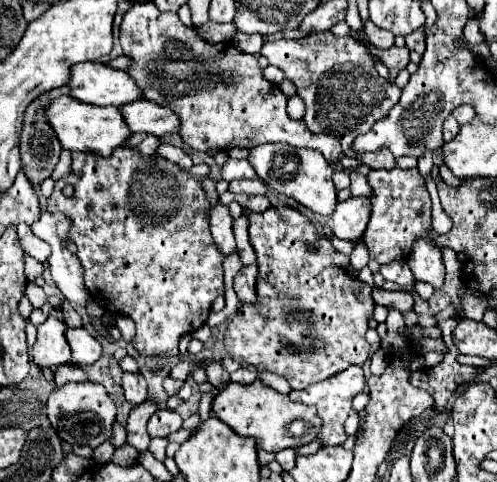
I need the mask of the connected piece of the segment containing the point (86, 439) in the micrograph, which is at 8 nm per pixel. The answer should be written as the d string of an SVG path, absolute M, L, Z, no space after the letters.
M69 382L63 388L55 388L47 400L47 418L61 440L71 444L87 444L97 448L111 438L111 426L115 422L115 404L107 390L97 382Z

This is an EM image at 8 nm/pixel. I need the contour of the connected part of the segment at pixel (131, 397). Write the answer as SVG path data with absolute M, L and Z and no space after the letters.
M123 372L121 376L121 386L125 390L125 398L137 406L141 402L147 400L147 384L145 384L145 378L141 372Z

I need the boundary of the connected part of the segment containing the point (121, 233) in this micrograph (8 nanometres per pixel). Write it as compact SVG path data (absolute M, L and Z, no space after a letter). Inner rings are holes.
M117 148L109 158L73 152L71 172L55 182L53 194L47 198L47 208L55 208L55 212L63 212L73 220L69 238L77 244L77 258L85 270L85 286L91 298L105 310L125 314L135 322L135 350L145 356L175 356L179 354L179 338L203 326L213 300L223 296L223 254L219 254L211 238L207 198L203 198L203 180L211 178L209 166L199 164L183 170L161 156L147 160L151 166L145 166L143 154L135 148ZM157 172L171 174L173 182ZM65 184L75 186L71 198L65 198L61 192Z

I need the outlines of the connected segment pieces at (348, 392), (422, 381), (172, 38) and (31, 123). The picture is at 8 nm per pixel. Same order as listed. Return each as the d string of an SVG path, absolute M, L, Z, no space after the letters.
M349 366L341 374L335 374L335 376L327 378L327 380L323 380L323 382L317 382L317 384L305 388L303 392L293 390L289 396L293 400L299 400L303 404L309 404L309 406L317 408L317 414L323 420L323 426L321 426L321 432L319 432L319 440L323 442L323 446L337 446L337 444L343 444L347 440L343 426L345 426L345 420L347 420L349 410L351 410L351 400L359 392L363 392L363 388L365 388L363 368L361 366Z
M455 314L451 318L437 322L437 326L443 330L443 342L447 344L447 354L443 362L435 368L423 368L411 374L411 384L429 392L435 398L437 410L443 410L447 406L459 384L475 380L479 370L475 366L463 366L457 362L459 350L453 346L453 328L455 324L459 324L459 320L461 318Z
M145 2L145 4L133 4L129 10L127 10L127 14L123 16L123 22L121 22L121 32L119 32L119 40L121 40L121 46L123 46L123 54L125 56L129 56L133 62L131 62L131 66L127 68L127 72L133 76L133 80L137 82L137 86L143 90L143 96L147 98L147 100L151 100L151 102L157 102L157 104L161 104L161 106L169 106L173 112L177 112L179 114L179 118L181 118L181 138L191 146L191 148L195 148L195 150L203 150L203 152L209 152L209 150L213 150L213 148L217 148L217 150L231 150L231 148L255 148L255 146L261 146L261 144L275 144L275 142L283 142L283 144L289 144L289 146L295 146L295 148L313 148L313 150L319 150L323 156L325 156L325 160L337 170L339 168L339 172L343 172L345 168L339 164L339 158L343 156L343 148L339 146L339 138L331 138L329 134L311 134L311 130L307 130L307 126L303 126L303 122L301 120L295 120L295 118L291 118L289 114L287 114L287 96L281 92L281 88L277 86L277 84L273 84L273 82L269 82L265 76L263 76L263 68L259 66L259 62L257 62L257 58L253 56L253 54L247 54L247 52L241 52L241 50L237 50L235 48L235 44L233 42L219 42L219 44L211 44L211 42L207 42L207 40L203 40L199 34L197 34L197 30L191 26L191 28L187 28L181 20L179 20L179 16L175 14L175 12L161 12L153 2Z
M67 86L55 88L51 92L45 92L45 94L37 96L33 100L33 104L25 112L25 122L23 122L23 132L21 132L21 164L23 164L23 170L25 170L25 174L27 174L27 178L31 180L33 186L37 186L45 178L49 178L51 172L57 166L57 160L59 160L59 154L61 154L61 146L57 142L59 138L55 138L55 130L51 130L51 124L47 122L45 110L47 110L47 106L55 98L59 98L59 96L65 94L69 94L69 88Z

